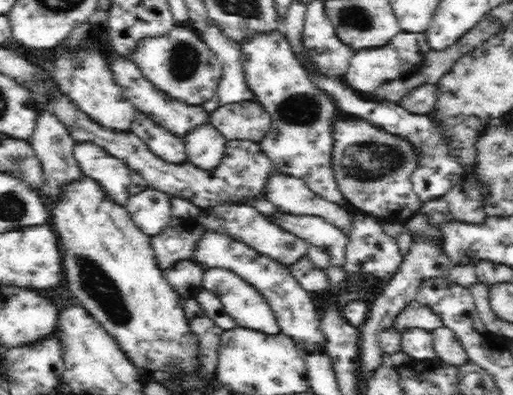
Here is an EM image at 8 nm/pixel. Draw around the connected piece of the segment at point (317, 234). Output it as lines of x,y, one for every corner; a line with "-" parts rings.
272,215
272,219
286,230
294,232
299,238
305,239
311,245
326,248
330,255
330,263
334,266
342,266
345,262
346,244
349,236
346,236
331,223
326,223
321,217
313,215

